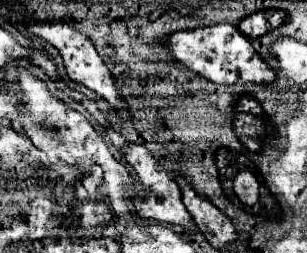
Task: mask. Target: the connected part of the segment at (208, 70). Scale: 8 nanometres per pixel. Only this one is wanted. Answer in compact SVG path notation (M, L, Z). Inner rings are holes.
M216 24L190 32L176 32L168 40L170 54L190 70L212 80L214 84L260 84L270 86L276 82L276 72L262 60L250 40L230 24Z

